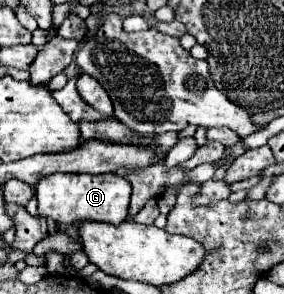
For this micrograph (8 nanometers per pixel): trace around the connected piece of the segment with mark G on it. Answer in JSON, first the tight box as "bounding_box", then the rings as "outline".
{"bounding_box":[36,174,130,230],"outline":[[[50,174],[42,178],[36,186],[38,198],[38,214],[44,218],[52,218],[62,230],[70,224],[80,222],[106,222],[106,224],[122,224],[128,218],[130,204],[130,182],[116,174]]]}

